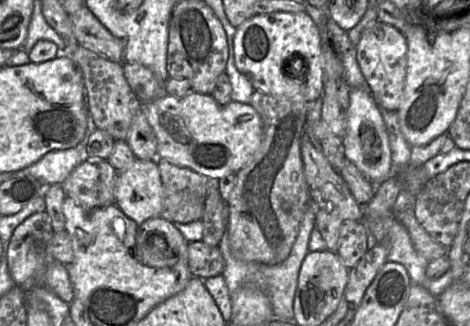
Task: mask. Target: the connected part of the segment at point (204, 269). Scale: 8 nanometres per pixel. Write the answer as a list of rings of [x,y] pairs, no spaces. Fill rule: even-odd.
[[[203,241],[188,244],[188,266],[191,274],[201,279],[222,275],[225,261],[219,246],[209,246]]]

